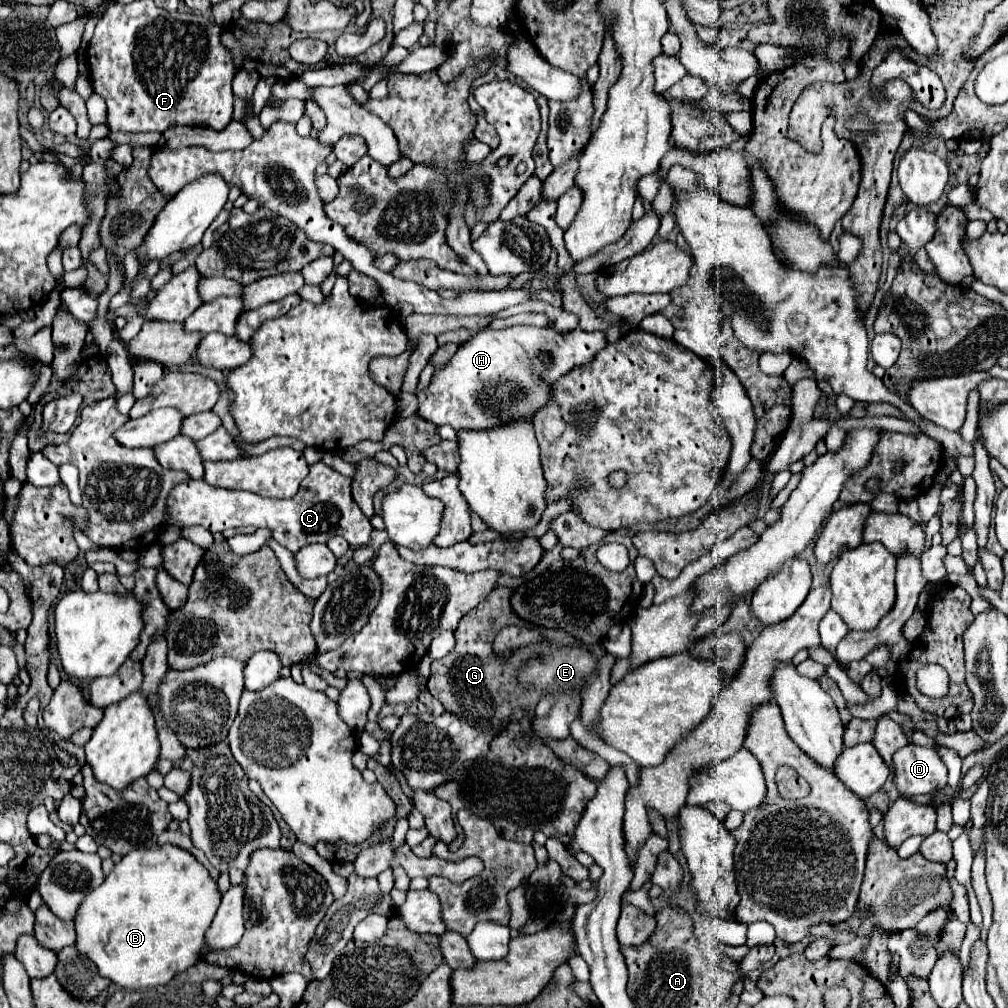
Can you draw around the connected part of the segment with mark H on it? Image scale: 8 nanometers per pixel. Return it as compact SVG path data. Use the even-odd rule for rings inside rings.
M509 326L501 330L483 330L477 332L469 342L461 344L451 362L433 374L431 384L419 398L419 414L435 424L449 424L457 432L459 430L489 430L497 426L505 426L517 420L531 420L531 416L543 408L551 400L549 388L555 384L559 376L587 364L599 350L607 346L605 332L585 332L581 328L569 332L557 332L551 326ZM541 356L547 356L549 362L541 362Z

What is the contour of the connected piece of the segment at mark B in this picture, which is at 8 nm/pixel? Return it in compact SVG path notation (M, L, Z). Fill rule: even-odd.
M173 844L133 850L123 856L123 860L115 864L105 882L89 892L83 900L79 916L75 918L75 944L79 952L89 956L97 964L99 974L113 980L117 986L123 986L127 990L161 986L171 982L175 974L185 972L203 958L205 932L211 926L219 904L221 892L217 888L217 882L209 876L209 870L193 858L191 852L175 848Z

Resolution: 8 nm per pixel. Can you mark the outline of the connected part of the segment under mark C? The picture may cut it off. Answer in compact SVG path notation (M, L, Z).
M317 462L311 466L309 476L303 480L299 492L293 498L263 498L255 492L245 490L225 490L211 486L205 480L187 480L171 490L167 498L169 520L179 528L187 526L205 526L211 532L223 532L227 528L255 526L271 530L273 540L281 546L297 552L299 548L313 542L327 542L331 536L343 536L353 548L365 546L371 540L369 518L359 510L357 502L351 496L351 478L339 474L331 466Z

